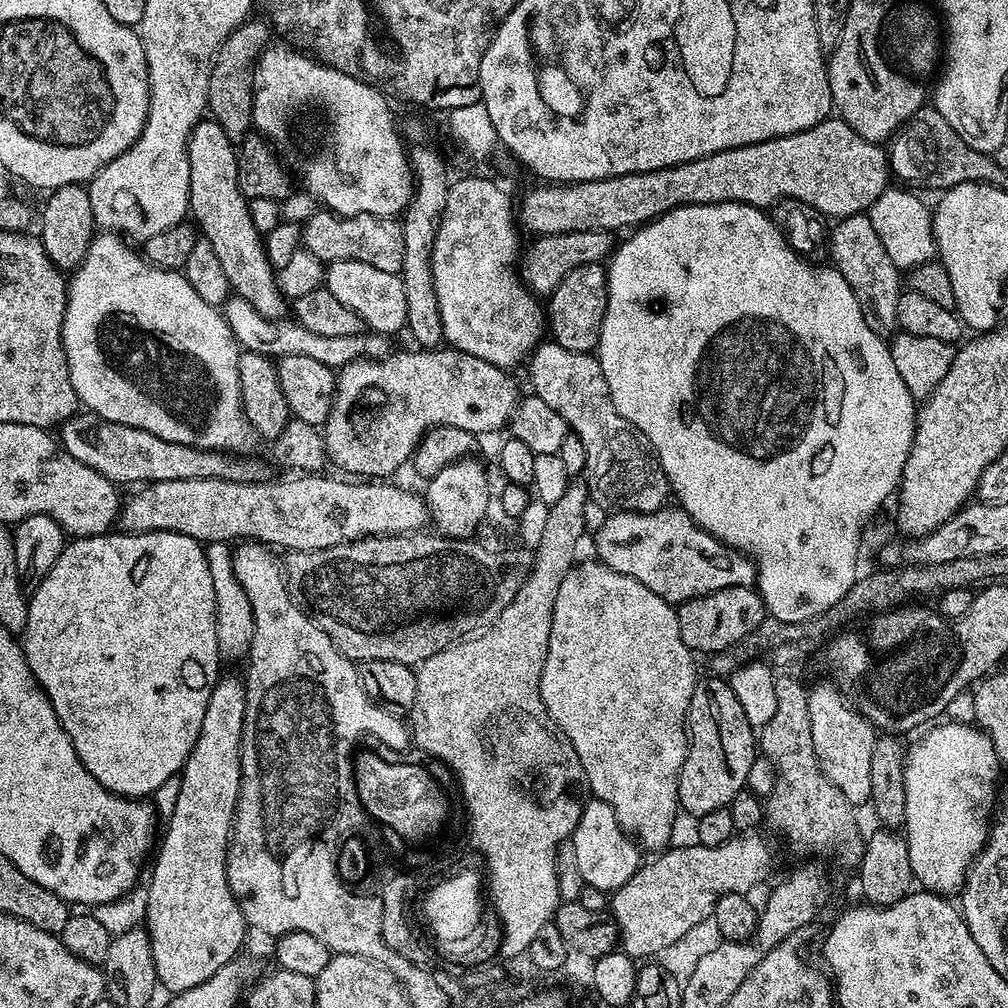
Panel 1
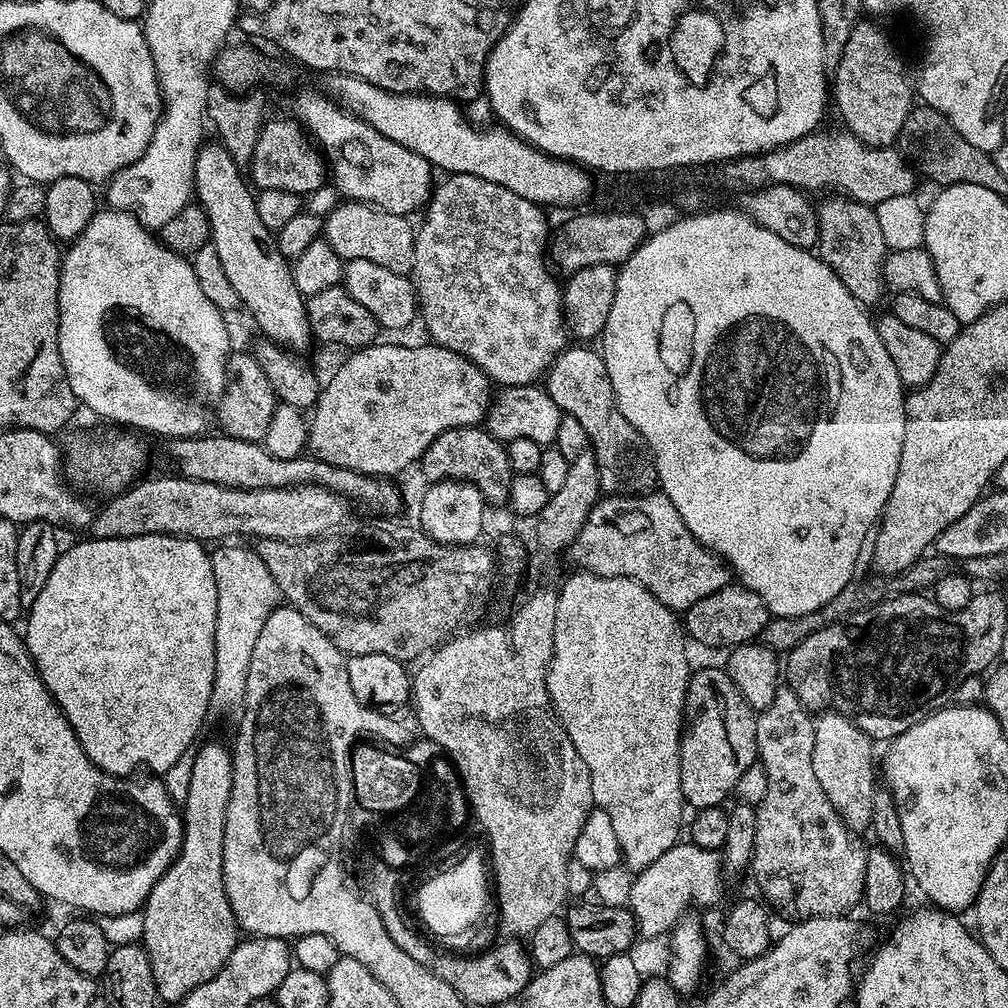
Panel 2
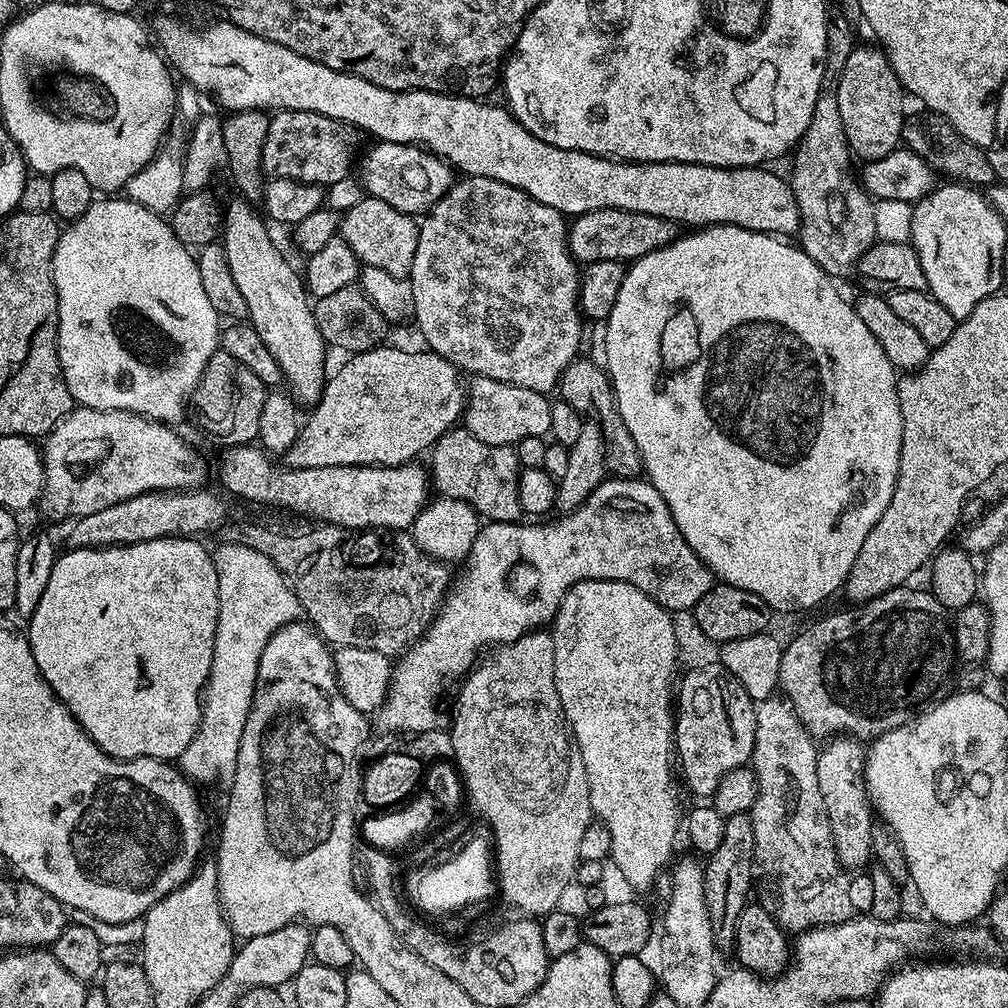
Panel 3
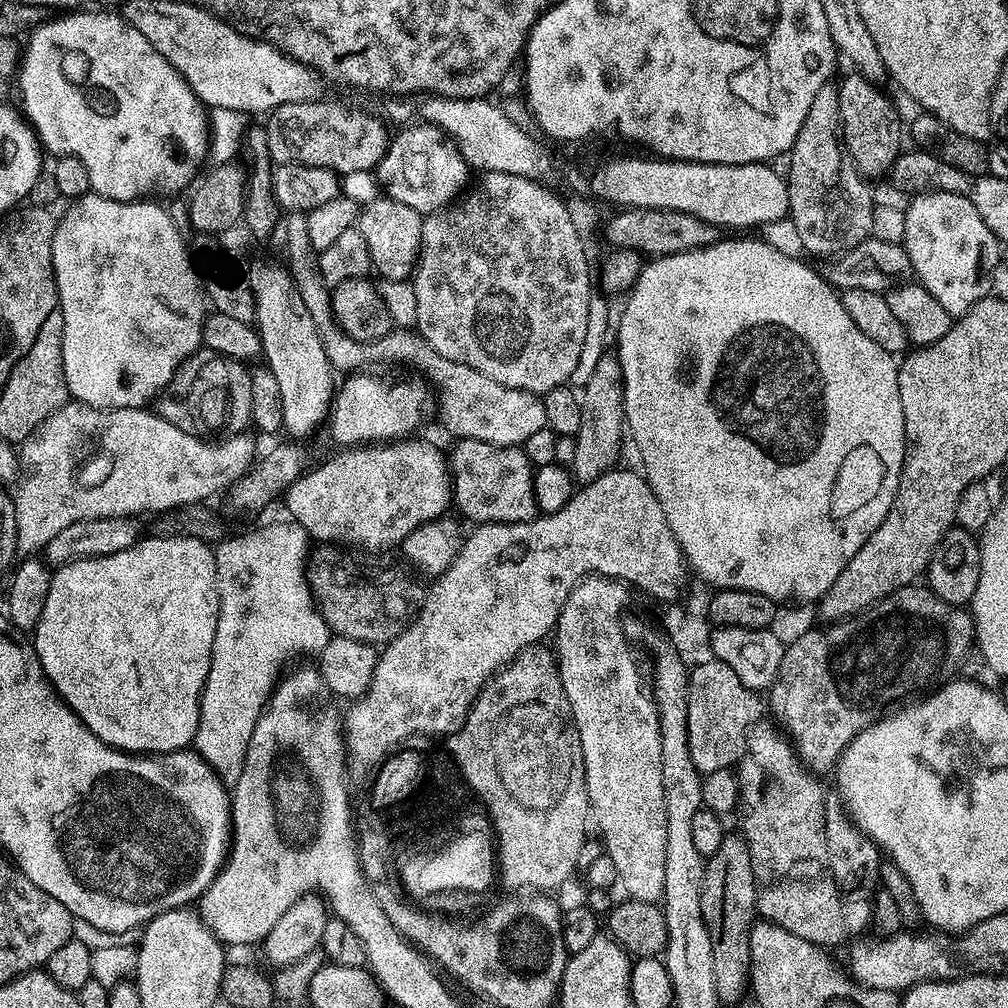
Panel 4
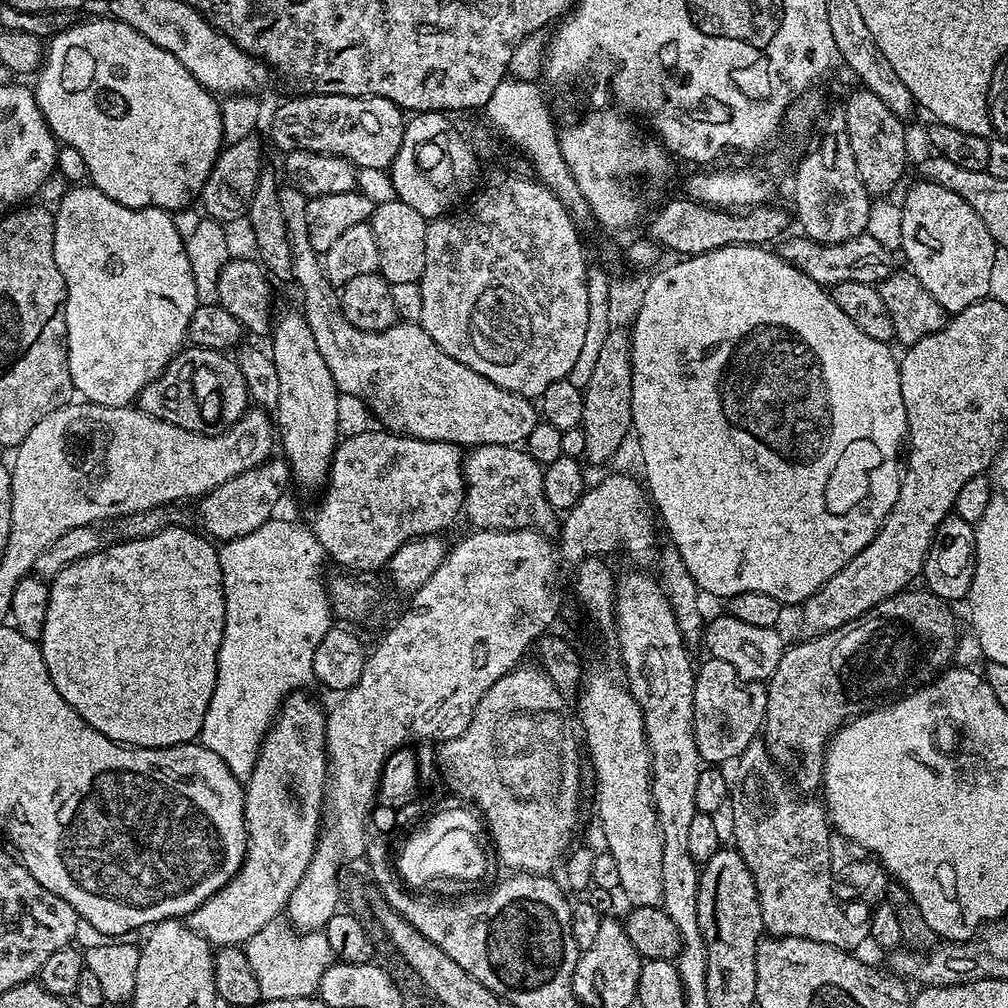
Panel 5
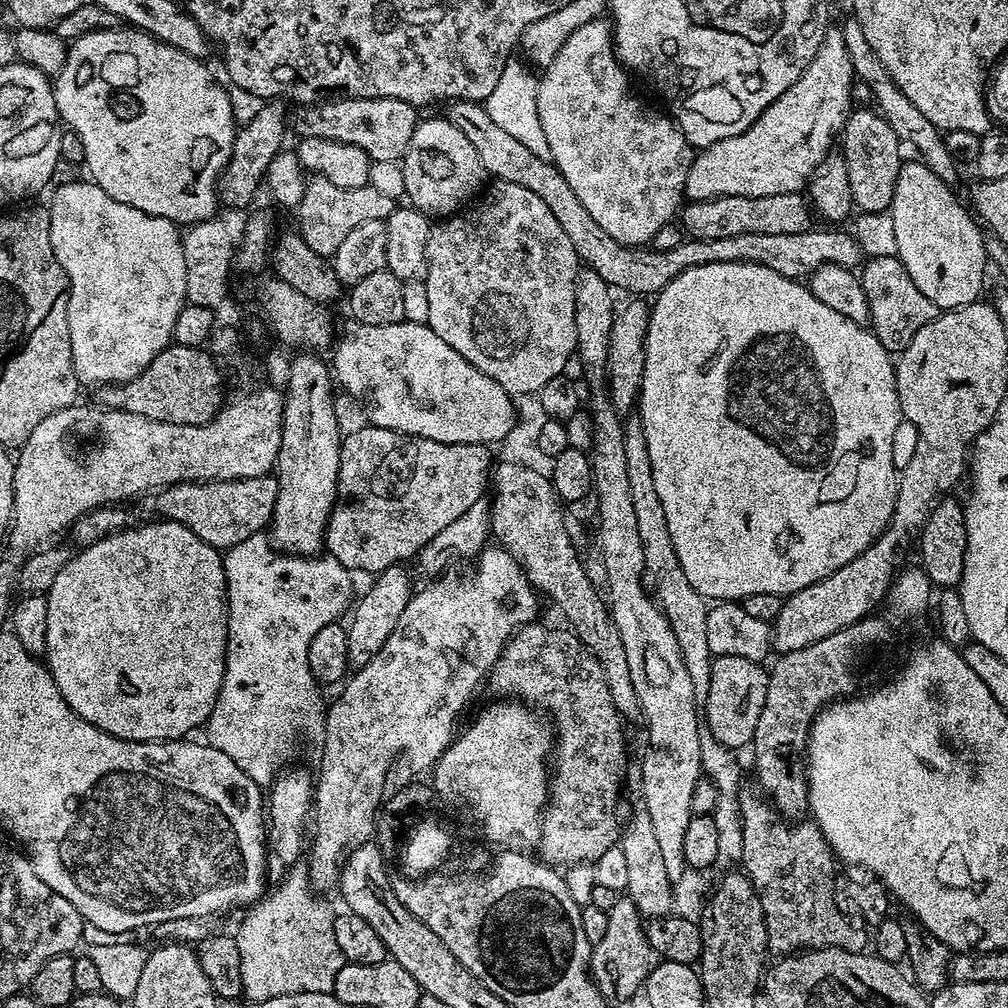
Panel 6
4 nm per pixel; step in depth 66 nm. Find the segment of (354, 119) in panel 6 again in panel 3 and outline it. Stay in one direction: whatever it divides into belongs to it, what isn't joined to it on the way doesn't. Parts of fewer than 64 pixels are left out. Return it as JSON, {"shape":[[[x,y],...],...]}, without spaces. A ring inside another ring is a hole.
{"shape":[[[277,111],[268,121],[266,142],[262,146],[264,175],[274,180],[286,178],[321,186],[346,179],[352,164],[351,134],[339,120],[331,120],[317,112]]]}

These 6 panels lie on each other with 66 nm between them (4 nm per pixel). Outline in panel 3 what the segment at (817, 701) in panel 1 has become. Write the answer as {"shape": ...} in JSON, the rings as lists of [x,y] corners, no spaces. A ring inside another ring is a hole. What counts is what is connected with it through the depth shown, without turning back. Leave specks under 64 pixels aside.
{"shape":[[[847,734],[829,739],[828,744],[816,753],[818,790],[822,790],[822,802],[830,818],[830,830],[836,853],[845,869],[860,868],[869,863],[872,854],[870,832],[874,823],[874,809],[868,799],[868,787],[864,785],[864,758],[866,748],[859,739]]]}

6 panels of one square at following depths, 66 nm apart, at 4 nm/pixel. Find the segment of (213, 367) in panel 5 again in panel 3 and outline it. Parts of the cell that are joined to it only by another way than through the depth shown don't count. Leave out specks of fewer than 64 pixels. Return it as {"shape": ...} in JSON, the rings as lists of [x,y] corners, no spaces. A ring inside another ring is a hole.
{"shape":[[[217,350],[210,358],[204,378],[196,385],[190,397],[191,407],[196,407],[196,420],[204,432],[217,436],[224,446],[252,444],[259,434],[266,386],[244,364],[239,364],[230,354]]]}

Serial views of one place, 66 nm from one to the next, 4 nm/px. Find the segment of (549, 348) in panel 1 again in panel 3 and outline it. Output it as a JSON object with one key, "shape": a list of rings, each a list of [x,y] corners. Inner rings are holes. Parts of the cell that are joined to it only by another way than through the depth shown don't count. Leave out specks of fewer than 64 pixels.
{"shape":[[[577,358],[572,361],[570,366],[566,368],[560,376],[558,392],[561,399],[564,399],[581,414],[589,414],[594,412],[595,419],[603,431],[604,444],[607,446],[607,469],[620,478],[636,478],[643,471],[643,462],[641,454],[637,450],[637,443],[630,436],[630,432],[626,428],[622,416],[616,408],[616,399],[613,394],[611,380],[603,367],[598,368],[594,363]]]}

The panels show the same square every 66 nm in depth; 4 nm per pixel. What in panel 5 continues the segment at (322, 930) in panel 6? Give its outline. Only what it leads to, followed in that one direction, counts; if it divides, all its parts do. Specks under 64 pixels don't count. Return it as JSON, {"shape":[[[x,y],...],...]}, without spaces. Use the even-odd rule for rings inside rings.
{"shape":[[[279,919],[270,921],[243,945],[250,970],[254,970],[254,978],[258,980],[260,995],[265,1000],[315,997],[320,990],[322,974],[326,974],[326,970],[334,963],[330,942],[324,937],[323,931],[300,931],[291,923],[280,923]]]}

